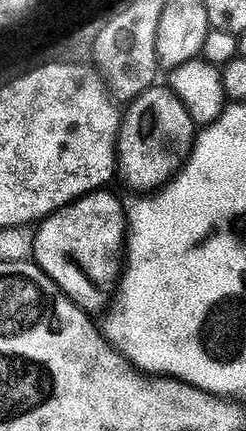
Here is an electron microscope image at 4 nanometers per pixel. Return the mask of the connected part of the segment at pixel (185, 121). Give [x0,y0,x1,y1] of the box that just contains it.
[116,84,196,192]

